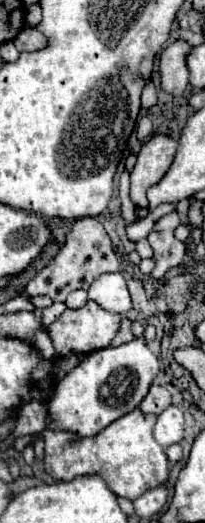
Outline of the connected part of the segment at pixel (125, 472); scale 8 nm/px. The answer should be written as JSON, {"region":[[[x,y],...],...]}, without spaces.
{"region":[[[140,409],[126,413],[118,421],[110,423],[104,431],[94,437],[86,437],[82,441],[70,441],[70,433],[66,431],[50,431],[44,429],[40,435],[46,443],[44,465],[46,473],[54,481],[72,481],[80,475],[98,475],[106,481],[108,489],[126,499],[136,499],[148,489],[154,489],[168,481],[168,457],[164,447],[156,443],[152,429],[156,423],[156,415],[146,415]]]}

